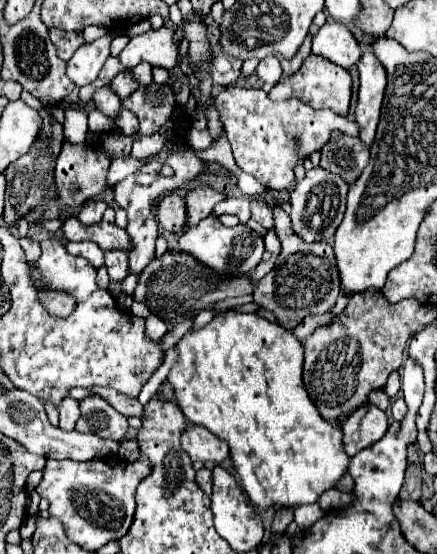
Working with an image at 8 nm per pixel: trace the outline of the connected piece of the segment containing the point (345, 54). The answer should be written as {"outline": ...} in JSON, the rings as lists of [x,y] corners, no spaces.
{"outline":[[[327,22],[313,36],[313,54],[327,56],[327,60],[351,70],[361,58],[361,48],[347,26],[339,22]]]}

